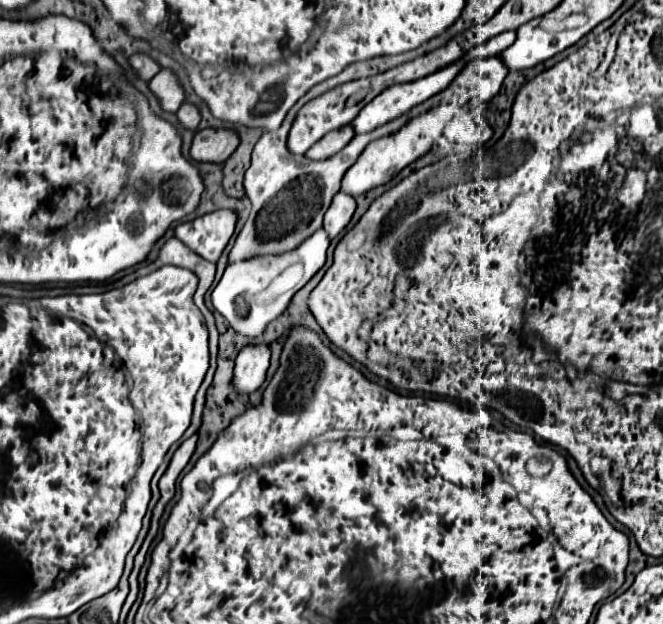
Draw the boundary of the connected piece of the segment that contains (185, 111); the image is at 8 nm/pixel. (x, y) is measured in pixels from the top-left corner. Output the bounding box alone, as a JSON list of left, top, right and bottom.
[176,104,200,130]

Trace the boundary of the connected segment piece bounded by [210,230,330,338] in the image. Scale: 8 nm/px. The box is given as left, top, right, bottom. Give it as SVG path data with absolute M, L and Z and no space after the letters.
M318 230L318 234L310 236L306 242L302 242L302 246L298 246L298 250L292 250L290 254L228 264L222 280L210 294L212 306L228 320L234 332L246 338L262 336L268 324L286 310L294 292L298 292L324 266L328 246L330 240L326 238L326 232Z

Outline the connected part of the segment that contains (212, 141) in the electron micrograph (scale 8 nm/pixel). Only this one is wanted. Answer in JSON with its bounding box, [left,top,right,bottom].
[190,130,238,164]

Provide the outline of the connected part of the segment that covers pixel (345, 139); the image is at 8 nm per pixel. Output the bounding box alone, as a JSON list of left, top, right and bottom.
[304,126,354,160]

